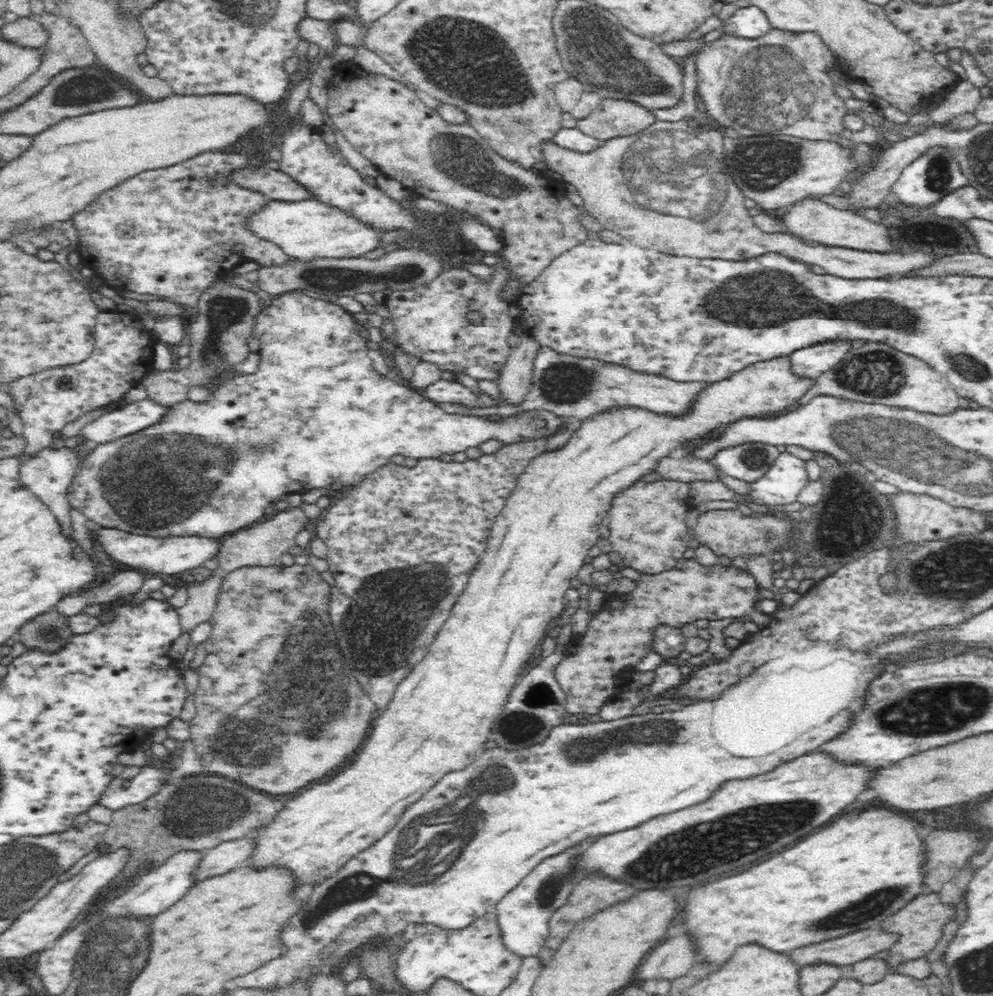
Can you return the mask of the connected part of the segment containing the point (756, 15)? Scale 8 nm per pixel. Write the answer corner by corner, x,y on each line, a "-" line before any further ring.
752,5
738,7
730,18
722,22
721,28
724,36
744,39
762,38
771,30
766,14

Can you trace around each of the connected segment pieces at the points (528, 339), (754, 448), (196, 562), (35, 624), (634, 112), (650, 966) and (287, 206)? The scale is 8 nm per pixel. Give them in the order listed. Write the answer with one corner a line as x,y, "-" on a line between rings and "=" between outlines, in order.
525,333
519,336
518,346
512,349
505,369
497,380
500,392
508,398
509,404
524,402
525,396
533,385
534,361
540,350
540,342
=
759,442
725,448
710,460
712,465
732,478
754,482
762,478
783,449
=
100,528
98,530
98,540
102,542
102,548
108,552
108,556
118,560
122,564
130,566
132,569
141,569
153,573
163,573
174,575
203,566
218,555
222,550
221,538
214,539
198,534
190,534
182,537
155,538
152,536
138,536
138,534
126,534
122,530
108,530
=
56,610
45,612
22,626
22,630
18,632
18,640
27,649
54,650
54,646
62,646
62,642
72,636
66,620
68,618
=
602,99
586,118
578,119
576,128
584,134
607,141
616,137
640,136
640,131
657,121
646,108
624,100
=
686,934
678,936
678,938
665,938
641,961
638,966
638,978
642,980
672,980
673,978
686,975
691,967
694,967
694,950
690,950
690,938
686,938
=
310,199
303,200
298,202
284,202
284,201
275,201
270,200
264,206
262,210
259,210
257,213
254,213
249,220
249,229
257,234
260,238
264,240
269,240
274,244
277,244
282,248
282,250
290,257
299,258
300,260
312,260
312,258
358,258
362,256
362,254
366,254
366,252
370,252
370,250
376,250
378,246
380,246
380,242
382,242
382,234
386,231
385,227
382,226
373,226
373,222
365,222
364,219
358,218
357,215
350,213
350,211
342,210
340,206
333,207
328,206
325,203
322,203
318,200

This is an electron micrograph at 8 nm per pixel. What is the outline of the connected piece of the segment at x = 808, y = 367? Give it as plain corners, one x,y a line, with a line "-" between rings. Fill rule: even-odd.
834,341
801,348
788,354
794,375
815,381
823,372
832,370
851,349
848,341

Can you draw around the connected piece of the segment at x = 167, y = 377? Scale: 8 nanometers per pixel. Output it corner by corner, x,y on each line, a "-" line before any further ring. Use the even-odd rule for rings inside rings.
232,272
222,274
217,280
206,287
200,295
197,306
199,311
190,322
188,345
191,347
188,357
190,364
183,369
173,368
171,373
153,369
141,380
146,389
146,398
162,407
170,407
187,399
192,386
208,386
217,375
232,370
234,365
242,363
250,354
248,340
252,337
258,313
264,307
262,299
250,286
234,286
225,278
234,275

